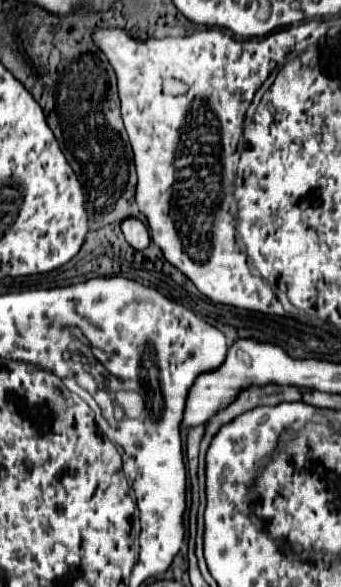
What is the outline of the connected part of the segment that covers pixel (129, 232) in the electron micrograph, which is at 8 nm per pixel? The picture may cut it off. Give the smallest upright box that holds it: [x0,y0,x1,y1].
[122,218,150,250]

